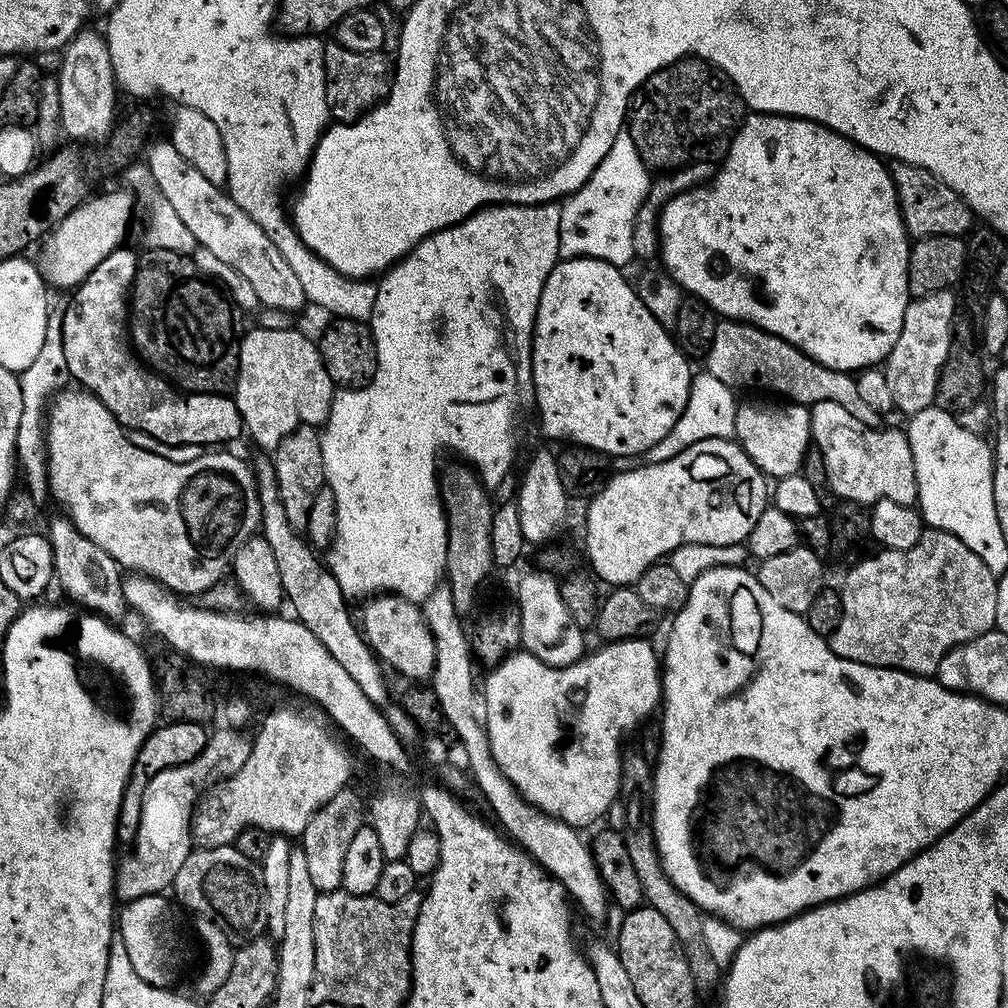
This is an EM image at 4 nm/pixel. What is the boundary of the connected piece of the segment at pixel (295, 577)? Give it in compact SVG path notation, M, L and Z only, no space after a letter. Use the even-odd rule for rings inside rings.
M260 458L256 464L256 489L258 490L260 506L260 528L264 540L270 542L270 550L274 550L274 560L278 562L278 578L282 578L284 595L287 603L292 603L295 619L305 624L342 664L358 682L358 686L370 702L379 706L386 705L388 700L388 684L384 681L384 672L381 661L376 652L372 650L368 641L362 635L357 621L352 621L348 613L349 601L346 599L342 586L332 577L332 569L327 567L323 559L320 560L307 539L286 518L286 510L282 508L280 494L278 492L278 478L276 477L276 465L271 459ZM348 603L348 604L347 604Z

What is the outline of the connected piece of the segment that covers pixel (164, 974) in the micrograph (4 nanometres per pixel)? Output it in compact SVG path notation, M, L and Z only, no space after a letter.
M167 895L143 896L137 900L125 903L124 909L118 912L118 938L126 946L126 954L130 958L130 966L148 984L155 988L168 988L180 968L180 928L176 925L176 916L168 905Z

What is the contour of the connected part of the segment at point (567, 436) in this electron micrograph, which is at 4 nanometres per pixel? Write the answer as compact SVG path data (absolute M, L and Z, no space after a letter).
M591 256L561 259L550 270L550 274L542 286L542 294L536 311L536 331L532 337L534 408L536 404L537 410L540 411L540 420L544 423L545 434L553 436L556 440L564 440L560 442L571 442L582 448L593 448L612 458L636 455L639 457L656 442L666 437L674 424L678 422L678 418L687 404L694 375L694 368L688 365L691 364L689 357L680 351L680 346L676 343L673 333L669 329L663 328L654 318L654 314L650 314L650 310L646 310L646 306L642 306L642 298L638 298L635 287L620 272L623 271L617 265L607 264L605 260L594 260Z

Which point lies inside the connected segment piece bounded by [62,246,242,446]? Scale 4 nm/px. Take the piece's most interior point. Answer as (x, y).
(96, 332)

